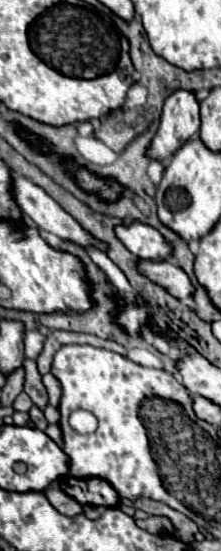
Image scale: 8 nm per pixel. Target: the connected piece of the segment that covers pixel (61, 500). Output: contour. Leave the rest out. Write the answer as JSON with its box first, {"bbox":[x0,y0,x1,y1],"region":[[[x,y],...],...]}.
{"bbox":[43,481,83,517],"region":[[[53,481],[45,491],[43,491],[49,499],[49,503],[63,515],[69,515],[69,517],[75,517],[75,515],[81,515],[83,513],[83,505],[77,503],[73,497],[69,497],[67,493],[61,491],[59,483]]]}

